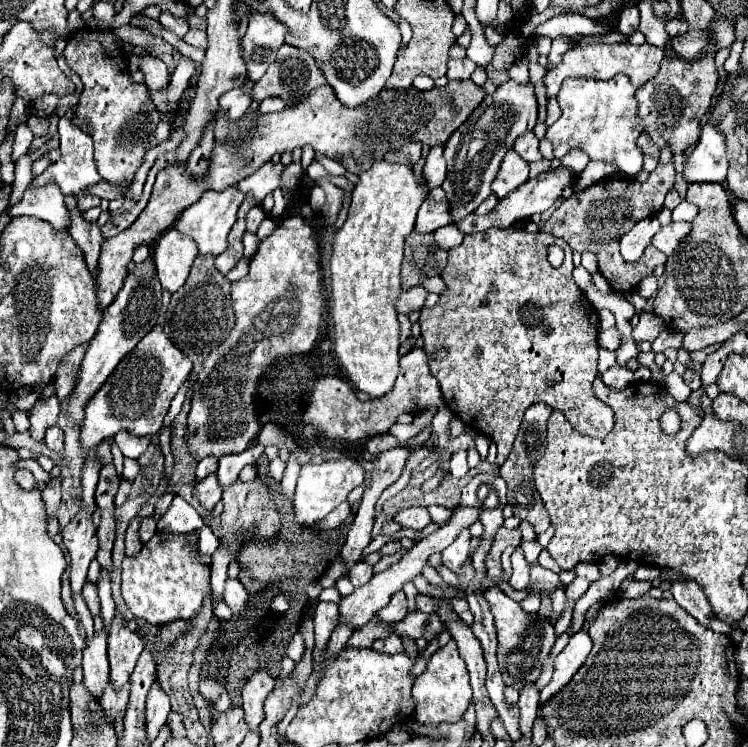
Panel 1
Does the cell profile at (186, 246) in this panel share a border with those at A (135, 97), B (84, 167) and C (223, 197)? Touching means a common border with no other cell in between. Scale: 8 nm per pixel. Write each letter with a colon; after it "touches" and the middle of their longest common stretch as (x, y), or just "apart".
A: apart
B: apart
C: touches (189, 236)

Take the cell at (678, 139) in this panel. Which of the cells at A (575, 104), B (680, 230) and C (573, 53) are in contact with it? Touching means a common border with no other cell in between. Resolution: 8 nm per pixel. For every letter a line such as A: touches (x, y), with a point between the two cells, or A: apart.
A: touches (636, 111)
B: apart
C: touches (656, 74)

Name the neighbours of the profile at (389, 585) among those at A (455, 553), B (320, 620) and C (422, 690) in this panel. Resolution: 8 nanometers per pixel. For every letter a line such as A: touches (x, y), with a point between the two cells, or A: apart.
A: touches (454, 540)
B: touches (338, 614)
C: apart

